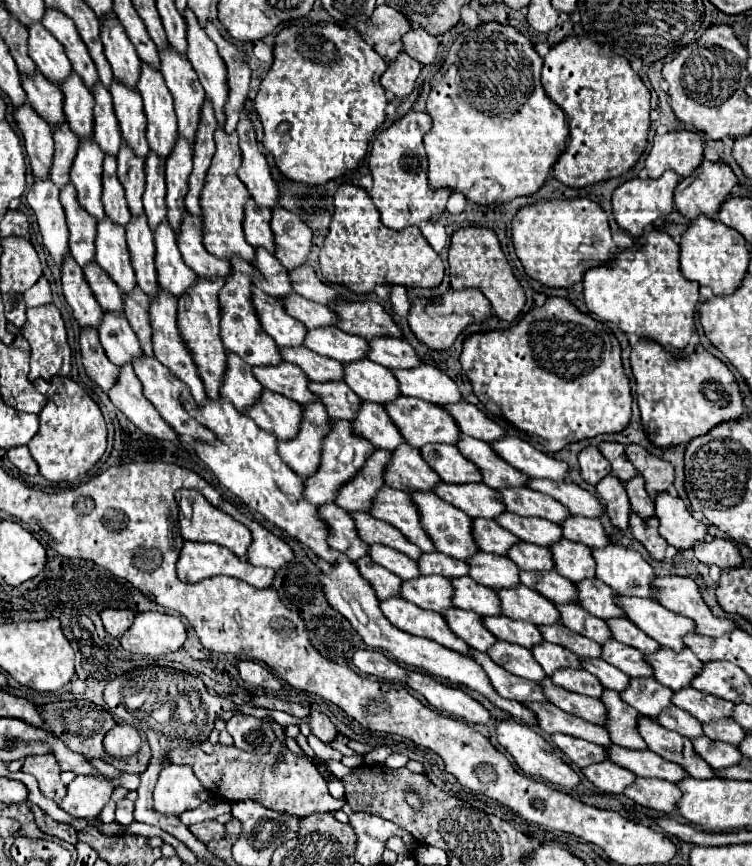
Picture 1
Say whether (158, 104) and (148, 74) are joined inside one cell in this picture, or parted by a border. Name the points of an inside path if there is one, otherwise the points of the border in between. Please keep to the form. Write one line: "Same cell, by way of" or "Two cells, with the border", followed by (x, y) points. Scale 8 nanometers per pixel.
Same cell, by way of (157, 101)

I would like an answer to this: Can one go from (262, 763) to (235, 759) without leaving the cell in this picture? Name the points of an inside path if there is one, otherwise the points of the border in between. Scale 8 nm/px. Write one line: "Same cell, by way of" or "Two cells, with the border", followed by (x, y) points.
Same cell, by way of (250, 776)

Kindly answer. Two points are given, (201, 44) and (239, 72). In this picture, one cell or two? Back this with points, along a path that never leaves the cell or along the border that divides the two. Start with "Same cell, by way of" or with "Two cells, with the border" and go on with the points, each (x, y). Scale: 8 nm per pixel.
Two cells, with the border (205, 27), (206, 34), (217, 46), (218, 52), (227, 68), (229, 96), (225, 105), (226, 125), (223, 127)

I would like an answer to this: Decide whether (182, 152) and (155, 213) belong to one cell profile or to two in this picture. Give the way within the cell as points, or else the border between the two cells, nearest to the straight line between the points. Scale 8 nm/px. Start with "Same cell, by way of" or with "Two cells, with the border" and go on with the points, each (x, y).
Two cells, with the border (165, 161), (165, 179), (167, 184), (165, 201), (166, 206), (168, 207), (167, 221)

